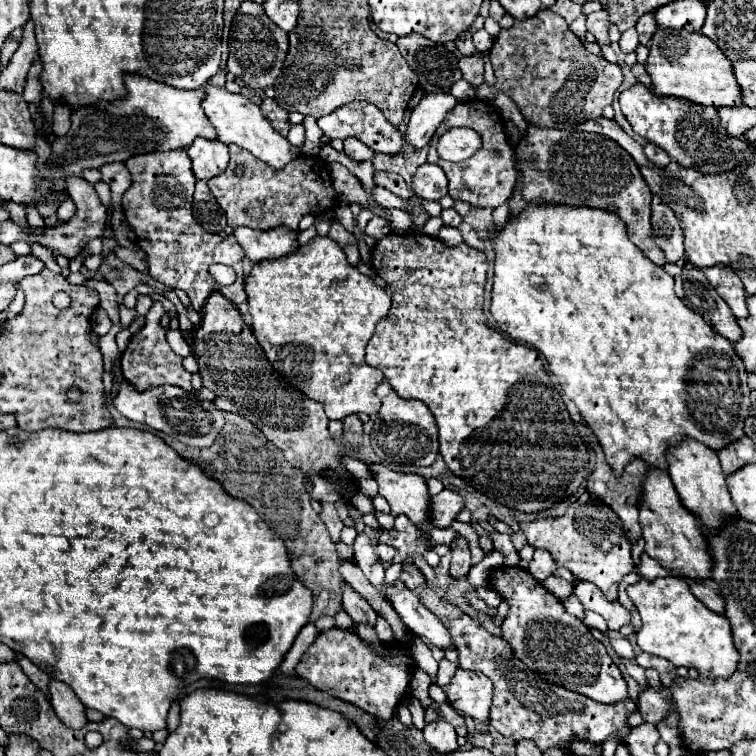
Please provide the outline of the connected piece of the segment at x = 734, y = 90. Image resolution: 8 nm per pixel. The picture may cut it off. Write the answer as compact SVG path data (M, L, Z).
M658 28L650 42L650 56L646 60L652 78L652 90L658 96L676 96L702 106L740 106L740 86L736 84L732 62L724 56L714 40L700 32L668 32Z

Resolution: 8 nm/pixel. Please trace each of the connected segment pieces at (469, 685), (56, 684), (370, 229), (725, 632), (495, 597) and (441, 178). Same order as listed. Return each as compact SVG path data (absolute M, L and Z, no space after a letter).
M458 668L452 682L448 684L450 706L466 716L472 716L476 726L490 726L490 704L494 686L488 676Z
M50 676L48 690L50 690L50 702L56 714L60 716L60 720L64 720L64 724L70 728L82 728L86 724L84 704L76 698L72 688L68 688L68 684Z
M372 218L370 222L368 222L368 226L366 226L366 234L368 236L372 236L374 240L380 240L384 234L388 234L390 230L388 230L388 226L386 226L386 220L384 218Z
M668 576L652 582L640 580L628 586L626 592L642 618L642 628L636 634L642 652L666 658L674 666L696 668L700 676L706 678L728 678L734 674L740 652L734 646L728 618L704 606L682 578Z
M482 586L478 588L478 596L488 604L488 606L498 606L502 602L502 596L492 588L492 586Z
M422 164L418 166L412 182L414 194L424 200L440 200L448 194L448 180L444 170L438 164Z

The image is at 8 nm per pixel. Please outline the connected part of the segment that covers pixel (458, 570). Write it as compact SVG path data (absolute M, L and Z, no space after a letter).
M458 536L458 540L450 546L452 548L452 564L450 564L450 576L454 580L464 578L470 572L470 550L468 550L468 542L466 538Z

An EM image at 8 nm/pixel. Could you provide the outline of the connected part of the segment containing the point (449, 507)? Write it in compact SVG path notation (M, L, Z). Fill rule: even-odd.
M442 490L432 496L432 524L438 528L448 528L450 522L464 508L464 498L454 490Z

